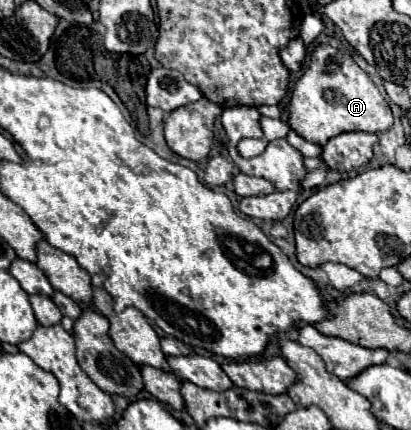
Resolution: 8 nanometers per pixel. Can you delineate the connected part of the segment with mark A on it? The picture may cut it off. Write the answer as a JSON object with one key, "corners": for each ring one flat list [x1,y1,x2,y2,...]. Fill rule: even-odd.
{"corners":[[322,44,314,50,308,70,296,82,288,104,288,116,290,128,304,140,318,146,324,146,330,138,342,132,384,132,392,126,390,106,370,76,352,60,348,52]]}

